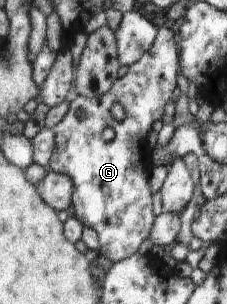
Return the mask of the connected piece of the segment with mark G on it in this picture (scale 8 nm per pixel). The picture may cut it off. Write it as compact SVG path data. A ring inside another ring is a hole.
M164 25L163 27L158 28L157 36L151 49L147 50L147 53L143 54L143 57L139 58L138 62L135 62L131 67L129 67L125 76L118 78L117 82L111 86L111 90L109 90L107 94L99 98L85 98L85 96L80 95L72 96L68 100L70 108L68 109L67 115L63 120L61 120L61 122L59 122L59 124L57 124L57 126L55 126L55 128L51 130L53 134L55 134L55 150L50 160L50 165L53 169L52 172L65 174L73 182L74 186L70 214L74 215L75 218L83 224L83 227L93 228L93 230L97 232L99 246L101 246L101 250L99 250L100 256L105 256L105 258L107 258L112 264L124 260L125 258L129 258L129 256L138 252L143 241L149 238L149 234L151 234L151 226L153 226L153 220L156 219L156 216L153 213L153 195L149 185L151 173L154 168L154 163L152 162L153 149L149 146L148 136L151 130L158 127L164 114L165 106L172 102L173 91L177 87L177 76L181 74L181 66L179 65L179 62L180 47L176 30L171 25ZM115 103L120 104L123 107L123 110L125 110L125 118L123 118L121 122L117 122L113 116L111 116L111 107ZM107 127L112 128L115 132L115 136L111 141L105 141L102 138L102 133Z

